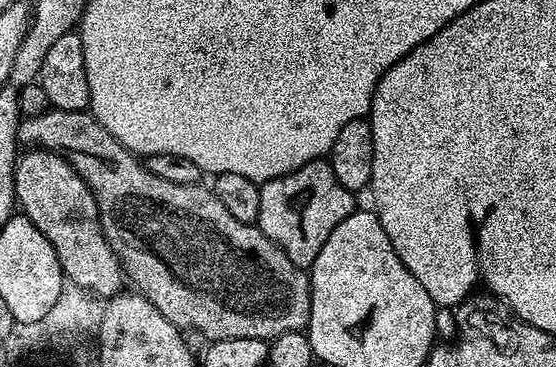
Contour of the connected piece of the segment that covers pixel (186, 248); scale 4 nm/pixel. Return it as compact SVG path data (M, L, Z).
M50 107L49 111L38 116L26 116L22 119L17 131L17 139L22 145L29 144L25 146L32 146L34 149L46 152L56 152L77 171L79 178L83 178L83 182L91 190L97 203L97 217L101 223L103 234L107 238L111 250L117 255L117 261L121 264L122 273L127 277L128 283L130 280L134 284L130 285L140 295L147 297L151 306L155 306L155 310L159 310L159 314L163 314L163 318L167 318L167 322L171 322L176 328L182 330L190 328L191 331L205 336L206 341L222 340L223 338L259 338L268 342L274 340L279 334L302 331L308 325L311 314L308 271L295 266L295 262L291 262L291 258L287 258L287 254L283 254L283 250L279 250L279 246L275 246L275 242L271 242L271 238L264 236L256 224L244 224L235 219L223 207L223 202L219 202L212 187L201 184L176 184L175 182L166 182L163 178L155 178L155 174L151 174L148 166L142 163L134 153L127 151L115 137L107 134L107 130L103 130L103 126L99 126L99 122L88 110L64 112L58 108Z

